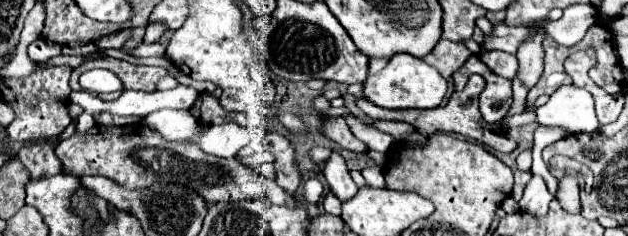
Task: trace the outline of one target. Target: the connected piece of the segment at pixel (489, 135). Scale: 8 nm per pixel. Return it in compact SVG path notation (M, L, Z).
M471 75L467 85L461 89L461 91L453 91L453 95L449 97L447 105L439 105L439 107L433 107L433 109L383 109L375 103L369 103L365 97L357 99L355 105L371 119L391 119L391 121L407 121L411 125L415 125L415 129L421 133L421 135L431 135L435 131L447 131L447 133L459 133L459 135L465 135L469 139L475 139L479 143L485 143L489 145L491 149L495 151L501 151L501 153L509 153L515 149L515 141L507 135L507 131L501 131L497 125L489 125L489 123L483 123L483 117L479 115L479 95L481 91L485 89L485 79L481 75Z

